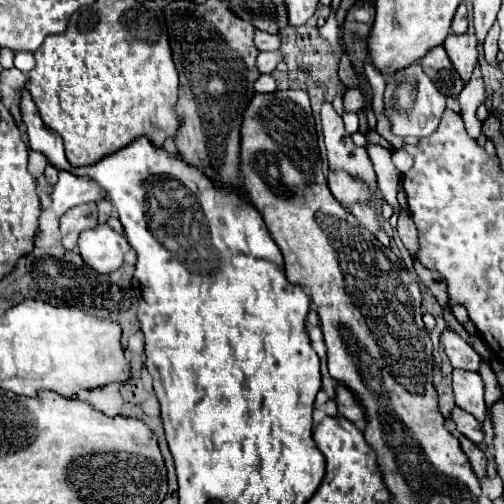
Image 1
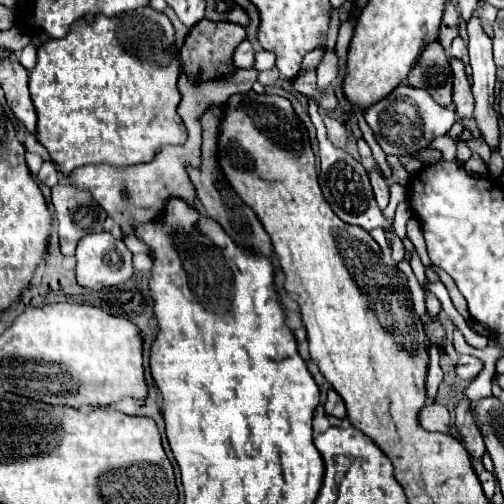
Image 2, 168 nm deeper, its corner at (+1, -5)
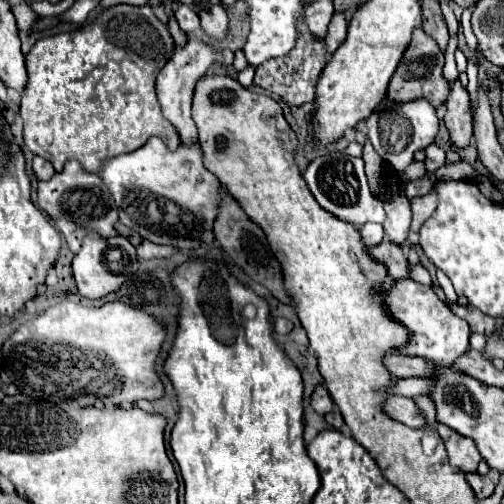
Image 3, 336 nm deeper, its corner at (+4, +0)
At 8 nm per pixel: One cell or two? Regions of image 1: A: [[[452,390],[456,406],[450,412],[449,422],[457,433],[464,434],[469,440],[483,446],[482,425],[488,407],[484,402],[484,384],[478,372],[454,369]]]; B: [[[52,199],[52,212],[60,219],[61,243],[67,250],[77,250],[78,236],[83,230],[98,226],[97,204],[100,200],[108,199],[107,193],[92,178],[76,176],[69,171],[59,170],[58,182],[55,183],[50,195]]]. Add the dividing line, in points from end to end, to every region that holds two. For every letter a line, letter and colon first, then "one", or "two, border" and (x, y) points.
A: two, border (456, 406), (468, 411), (480, 423)
B: two, border (95, 203), (89, 201), (75, 205), (67, 209), (59, 217)

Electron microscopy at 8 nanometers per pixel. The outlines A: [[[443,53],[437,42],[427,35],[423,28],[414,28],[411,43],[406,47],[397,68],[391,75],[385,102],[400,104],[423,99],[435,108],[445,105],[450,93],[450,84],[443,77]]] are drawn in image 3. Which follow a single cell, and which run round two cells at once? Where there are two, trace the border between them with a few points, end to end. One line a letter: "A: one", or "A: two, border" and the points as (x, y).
A: one

